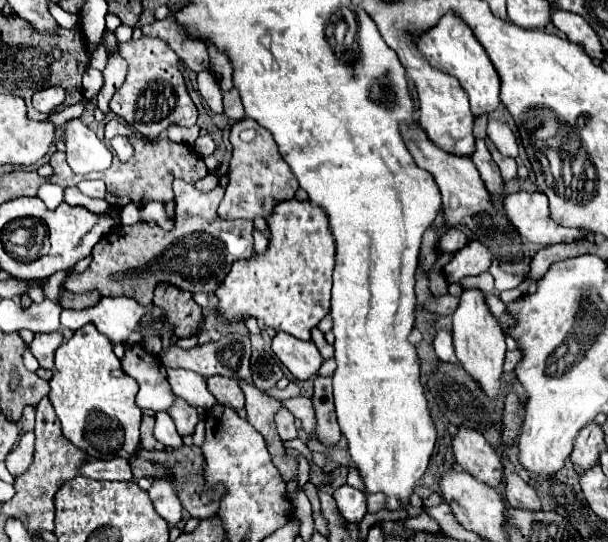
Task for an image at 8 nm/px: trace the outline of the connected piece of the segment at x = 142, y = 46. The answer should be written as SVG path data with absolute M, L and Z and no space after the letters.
M141 37L137 41L119 43L121 57L129 63L129 71L121 89L109 101L109 109L125 119L137 133L157 139L169 125L191 127L197 121L197 107L193 105L181 71L177 69L179 57L161 41Z

